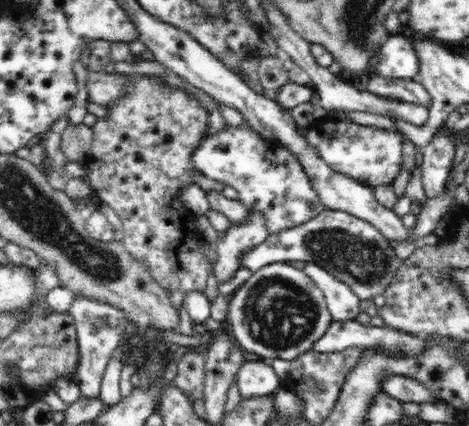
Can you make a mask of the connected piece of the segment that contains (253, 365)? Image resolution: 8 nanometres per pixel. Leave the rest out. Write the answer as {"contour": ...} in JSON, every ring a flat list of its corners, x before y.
{"contour":[[248,358,239,368,236,377,242,399,273,396,281,388,281,379,275,374,271,364,261,361,261,358]]}

